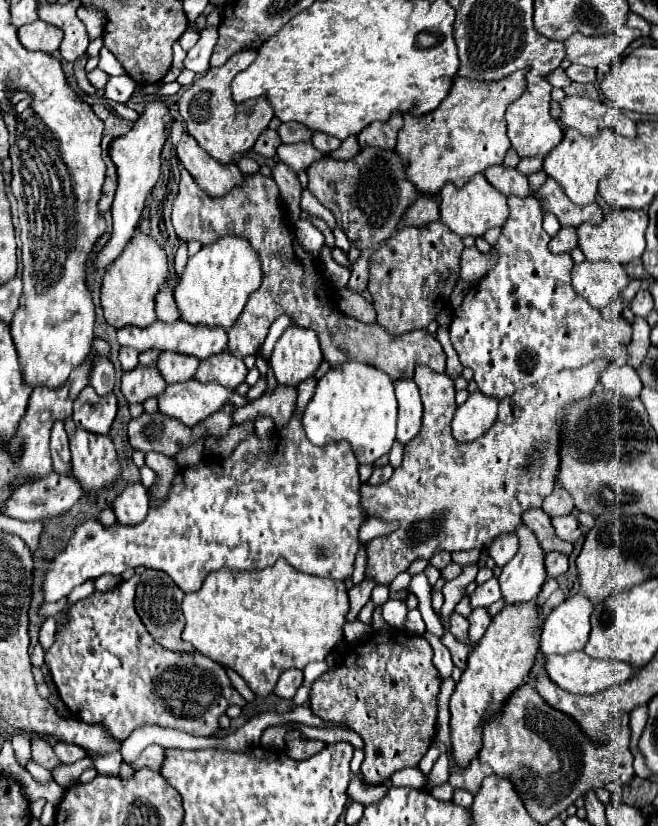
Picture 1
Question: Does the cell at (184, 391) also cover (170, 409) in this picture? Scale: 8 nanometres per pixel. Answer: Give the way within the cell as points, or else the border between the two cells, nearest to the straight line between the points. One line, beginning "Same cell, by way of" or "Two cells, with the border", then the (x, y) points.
Same cell, by way of (186, 403)

